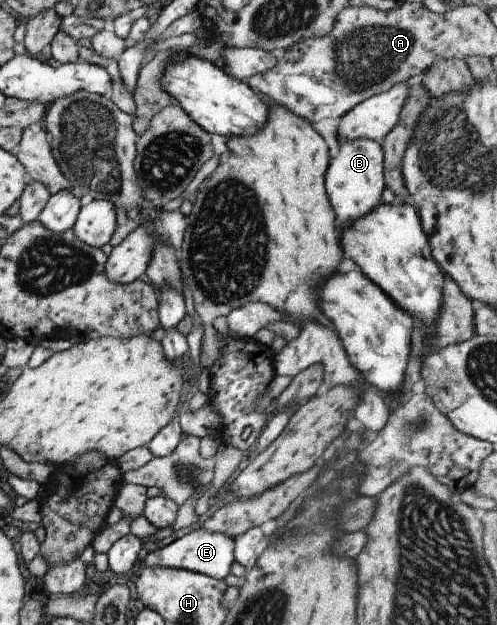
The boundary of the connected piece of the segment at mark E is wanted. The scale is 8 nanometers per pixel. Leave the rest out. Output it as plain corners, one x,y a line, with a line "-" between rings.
199,528
176,539
169,545
149,553
145,558
146,567
166,567
186,569
212,577
212,579
223,580
230,574
233,563
236,562
234,555
236,539
228,537
224,533
208,531

